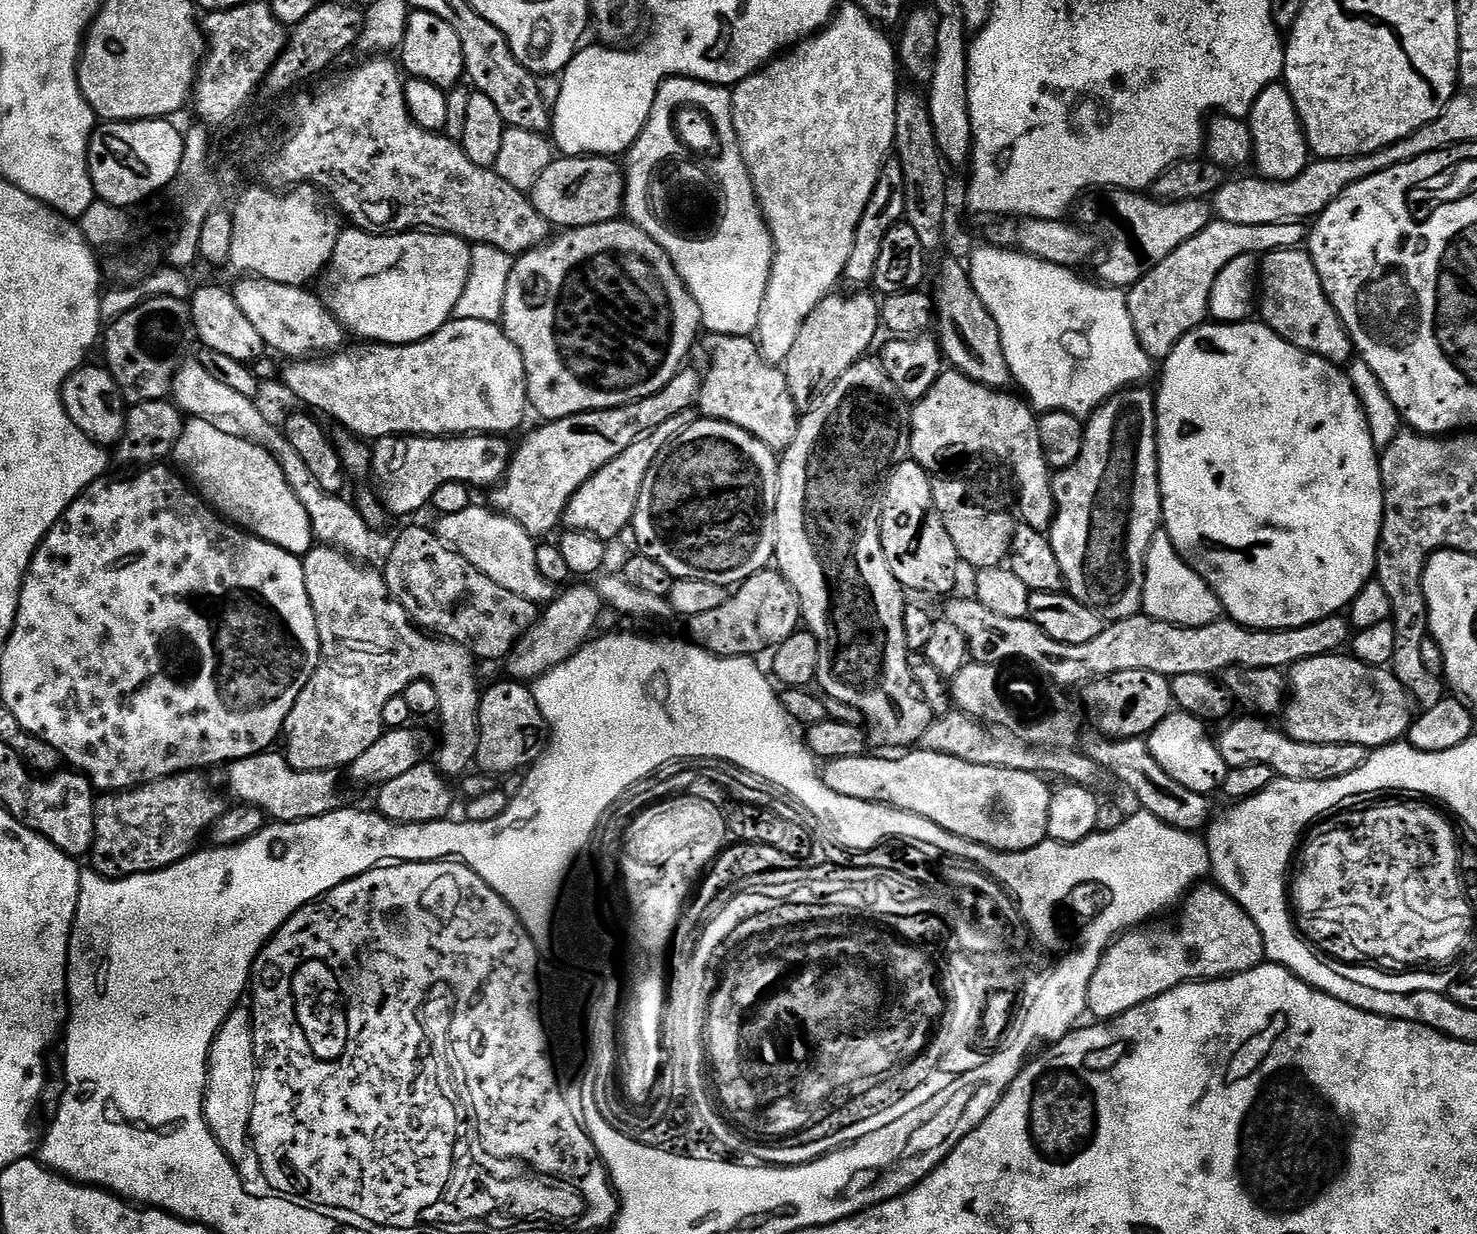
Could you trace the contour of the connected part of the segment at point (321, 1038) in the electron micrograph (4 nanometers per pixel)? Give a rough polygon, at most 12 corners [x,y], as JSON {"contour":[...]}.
{"contour":[[323,960],[292,978],[296,1020],[331,1063],[349,1042],[346,998]]}

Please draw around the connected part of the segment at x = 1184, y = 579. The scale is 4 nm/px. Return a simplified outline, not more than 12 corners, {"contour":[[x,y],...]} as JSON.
{"contour":[[1163,530],[1144,563],[1143,615],[1218,619],[1216,595]]}

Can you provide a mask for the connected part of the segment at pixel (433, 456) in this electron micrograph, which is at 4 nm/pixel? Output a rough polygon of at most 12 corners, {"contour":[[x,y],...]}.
{"contour":[[500,434],[383,436],[371,479],[396,516],[438,486],[487,489],[513,445]]}

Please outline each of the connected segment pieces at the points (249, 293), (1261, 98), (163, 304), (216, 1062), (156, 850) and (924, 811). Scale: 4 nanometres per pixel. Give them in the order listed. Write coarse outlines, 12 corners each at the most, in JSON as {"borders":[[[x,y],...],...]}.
{"borders":[[[245,275],[242,314],[284,358],[345,347],[315,291]],[[1283,83],[1258,94],[1250,123],[1266,180],[1310,163],[1296,103]],[[142,301],[107,325],[125,401],[162,400],[196,343],[191,303]],[[237,1006],[208,1055],[204,1117],[240,1183],[261,1184],[252,1144],[252,1014]],[[203,771],[96,802],[107,880],[197,851],[226,803]],[[905,751],[827,761],[826,786],[997,852],[1048,835],[1043,775]]]}

